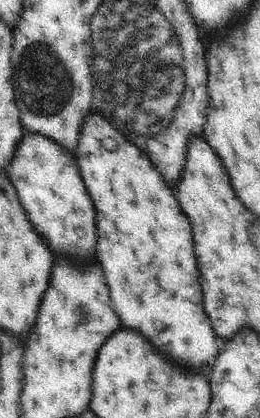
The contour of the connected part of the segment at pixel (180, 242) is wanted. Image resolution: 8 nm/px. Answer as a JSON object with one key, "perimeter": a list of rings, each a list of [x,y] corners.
{"perimeter":[[[101,111],[85,117],[77,161],[97,211],[97,253],[121,323],[141,331],[153,347],[183,367],[201,369],[215,361],[219,347],[201,305],[191,225],[171,187],[133,141],[119,137],[119,129]]]}

